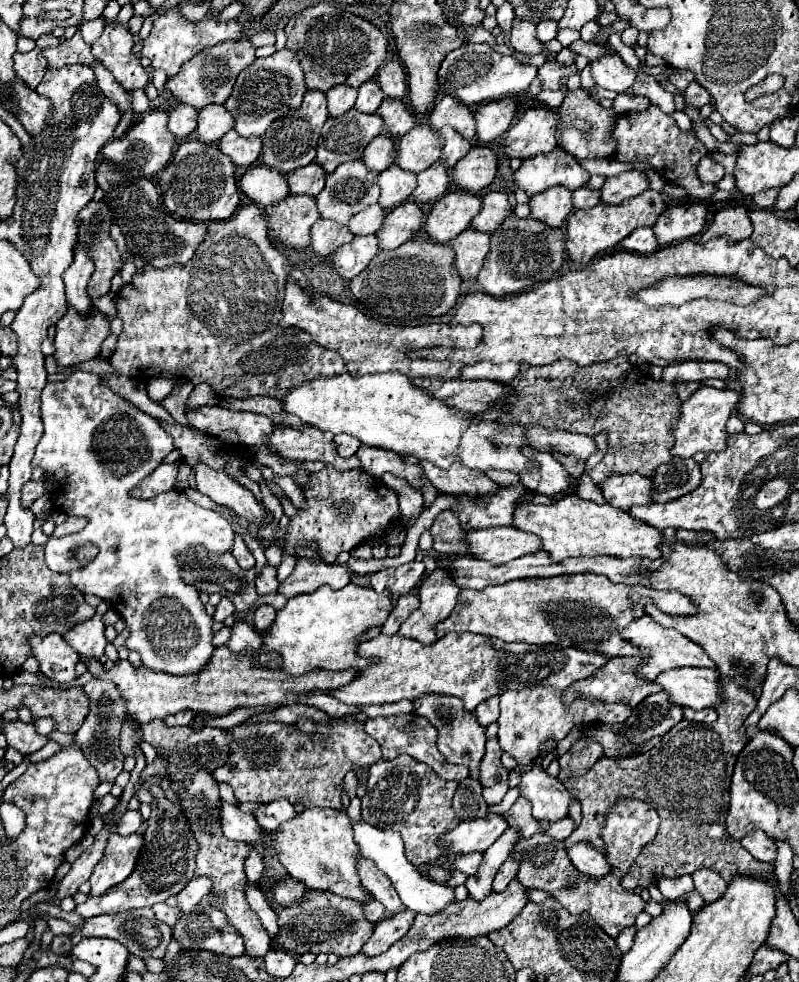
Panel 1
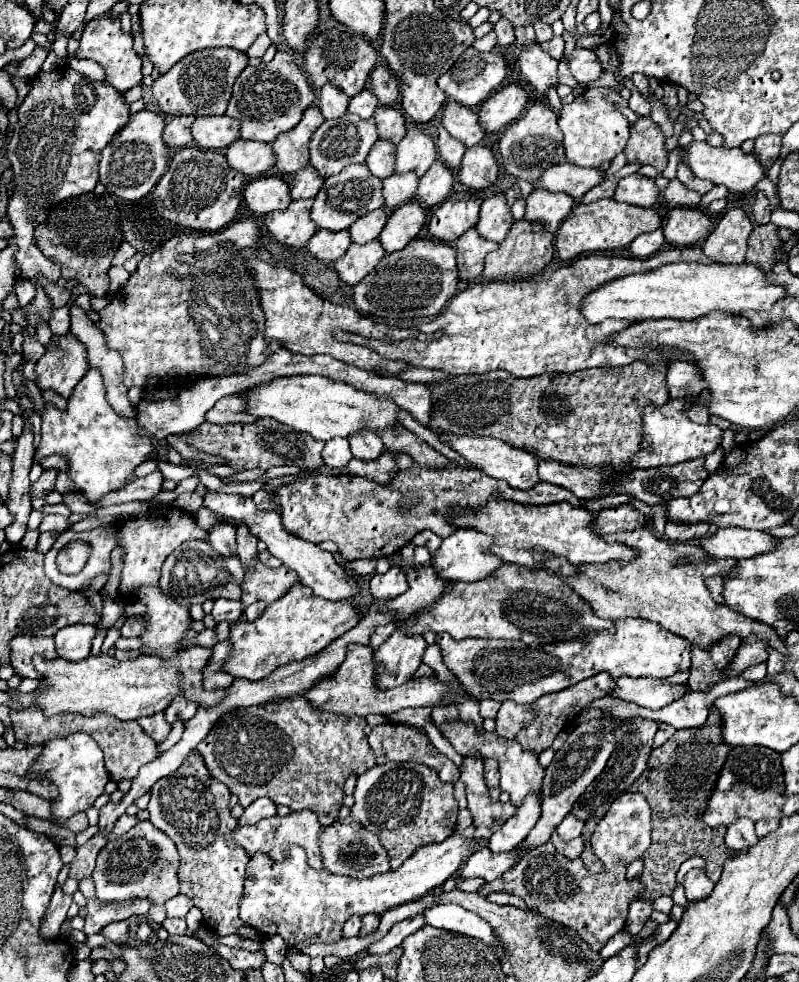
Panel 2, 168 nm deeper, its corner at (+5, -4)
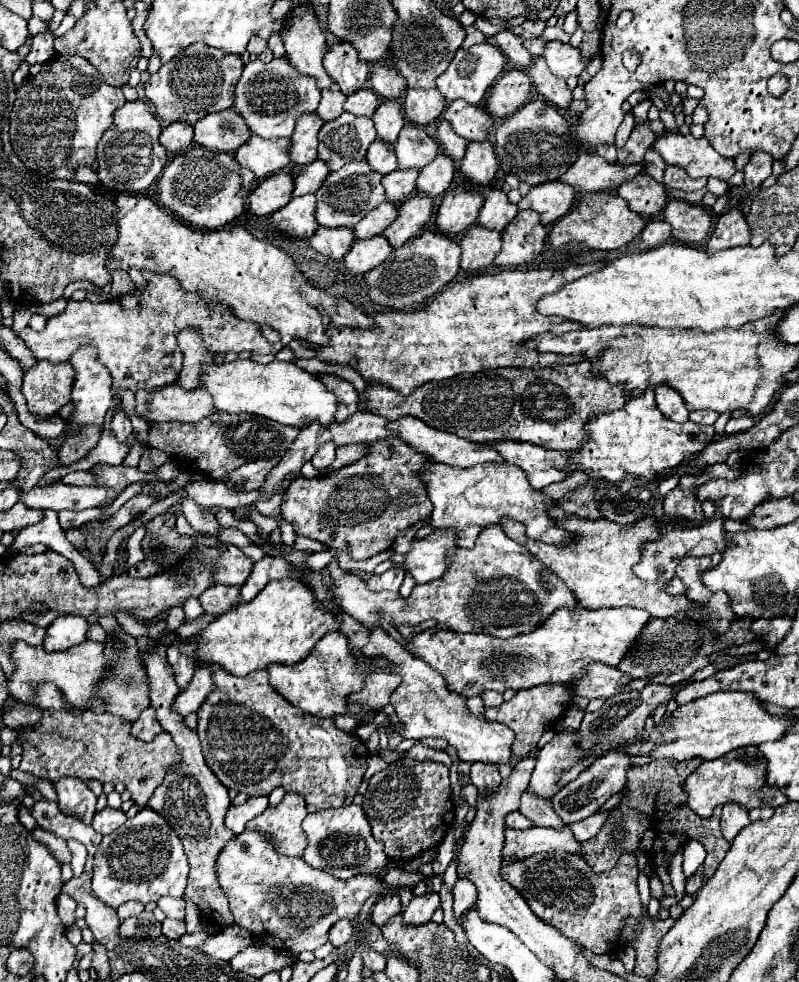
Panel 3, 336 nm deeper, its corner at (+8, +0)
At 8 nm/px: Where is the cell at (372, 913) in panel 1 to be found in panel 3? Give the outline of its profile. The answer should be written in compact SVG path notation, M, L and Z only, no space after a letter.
M339 920L329 932L329 942L339 948L351 940L353 932L355 932L355 924L351 920Z

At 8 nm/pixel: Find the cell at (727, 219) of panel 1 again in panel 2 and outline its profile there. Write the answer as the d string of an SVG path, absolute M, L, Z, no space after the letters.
M730 208L712 234L704 240L702 250L706 256L722 264L742 264L748 248L752 222L742 208Z

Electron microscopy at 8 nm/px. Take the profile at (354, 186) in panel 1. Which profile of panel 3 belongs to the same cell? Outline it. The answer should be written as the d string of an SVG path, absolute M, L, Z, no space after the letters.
M349 162L337 172L331 172L325 184L317 190L317 220L321 226L355 226L369 210L385 202L385 188L381 186L381 174L371 170L371 166L361 162Z

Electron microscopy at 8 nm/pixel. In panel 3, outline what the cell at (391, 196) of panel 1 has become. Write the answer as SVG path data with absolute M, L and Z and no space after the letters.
M405 168L405 170L395 170L387 176L383 176L383 186L387 192L389 202L403 202L415 192L415 180L417 180L419 170L417 168Z

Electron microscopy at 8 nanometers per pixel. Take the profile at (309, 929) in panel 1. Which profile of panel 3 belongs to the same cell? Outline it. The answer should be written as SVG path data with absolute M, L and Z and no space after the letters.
M389 892L389 894L383 894L379 898L379 902L373 906L373 922L377 926L381 926L385 920L389 920L391 916L399 914L401 912L401 900L399 900L399 894L397 892Z

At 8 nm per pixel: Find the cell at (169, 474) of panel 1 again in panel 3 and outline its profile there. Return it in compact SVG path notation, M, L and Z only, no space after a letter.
M55 482L49 486L33 486L29 492L19 492L19 502L27 504L27 508L43 508L43 510L85 510L99 506L105 498L105 488L99 486L71 486L63 482Z

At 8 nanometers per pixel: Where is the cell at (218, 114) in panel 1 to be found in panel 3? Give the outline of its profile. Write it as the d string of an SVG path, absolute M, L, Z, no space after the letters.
M227 108L217 114L201 118L195 126L195 142L215 152L237 152L239 146L247 144L251 130L243 116L235 108Z

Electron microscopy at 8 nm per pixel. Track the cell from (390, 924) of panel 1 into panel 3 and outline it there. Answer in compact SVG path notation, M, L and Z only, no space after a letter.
M425 892L421 896L413 896L409 906L405 908L403 916L409 920L409 924L425 924L431 920L433 912L441 906L437 892Z

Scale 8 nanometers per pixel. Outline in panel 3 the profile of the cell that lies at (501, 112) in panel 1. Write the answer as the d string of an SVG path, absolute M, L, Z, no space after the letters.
M523 70L505 72L497 84L491 88L487 98L487 110L493 118L505 118L517 112L529 98L531 80Z

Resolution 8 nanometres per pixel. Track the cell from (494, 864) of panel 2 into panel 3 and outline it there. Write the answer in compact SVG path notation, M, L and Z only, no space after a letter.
M569 826L557 828L531 828L531 830L505 830L503 856L527 858L539 852L563 850L569 854L581 854L581 844L575 840Z

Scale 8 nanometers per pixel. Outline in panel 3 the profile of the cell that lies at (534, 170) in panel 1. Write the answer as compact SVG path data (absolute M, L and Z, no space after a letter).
M581 154L573 168L561 176L561 182L579 188L577 192L611 192L641 172L645 172L645 160L625 166L621 162L611 164L597 154Z

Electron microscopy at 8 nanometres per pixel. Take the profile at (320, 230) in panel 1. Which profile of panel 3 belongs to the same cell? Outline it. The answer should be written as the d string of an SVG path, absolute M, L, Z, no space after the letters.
M321 226L309 242L323 256L331 256L339 260L351 250L355 240L357 238L353 234L353 228L323 228Z

